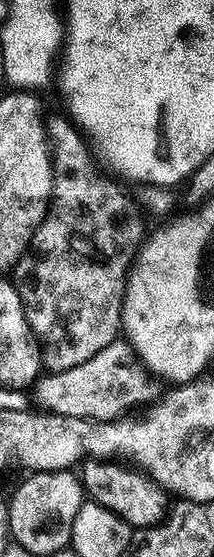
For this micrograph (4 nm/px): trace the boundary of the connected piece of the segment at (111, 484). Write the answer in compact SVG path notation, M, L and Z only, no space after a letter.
M87 459L82 462L82 467L83 470L79 469L77 476L84 494L101 507L116 513L125 524L135 529L147 529L166 517L169 508L168 494L138 468L128 467L115 459Z

